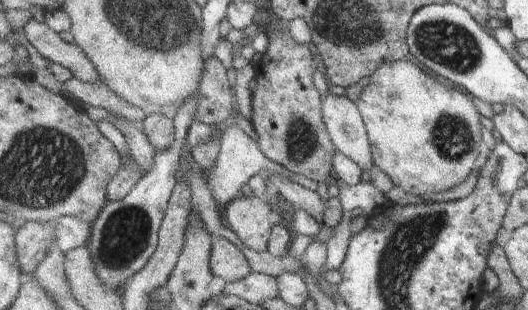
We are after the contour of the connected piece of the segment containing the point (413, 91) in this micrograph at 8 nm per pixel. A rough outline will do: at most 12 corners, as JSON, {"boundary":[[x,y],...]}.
{"boundary":[[407,60],[356,104],[375,165],[419,197],[480,157],[472,97]]}

